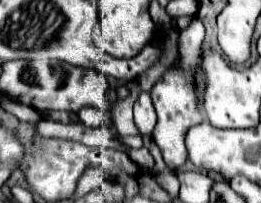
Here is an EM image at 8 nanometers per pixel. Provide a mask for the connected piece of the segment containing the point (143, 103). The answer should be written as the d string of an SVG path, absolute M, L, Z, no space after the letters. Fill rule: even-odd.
M140 93L134 103L134 121L142 135L150 135L156 125L156 111L150 99L150 93Z

